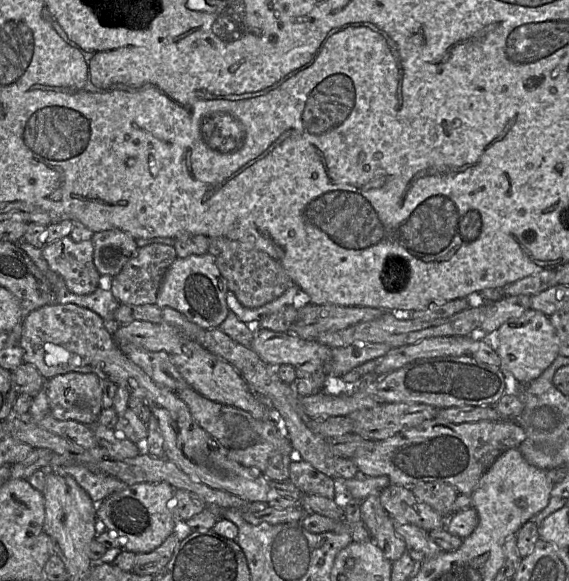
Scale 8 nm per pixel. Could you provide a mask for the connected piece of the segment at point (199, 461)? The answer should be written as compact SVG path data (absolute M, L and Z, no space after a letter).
M74 304L46 305L30 312L22 323L23 363L33 365L45 380L69 372L94 373L101 380L125 387L130 395L142 397L157 418L164 438L164 457L187 475L249 502L269 503L278 497L301 501L304 493L290 481L270 480L263 473L230 459L225 448L194 420L176 392L155 383L122 352L113 338L115 327L120 325L107 324L95 312Z

